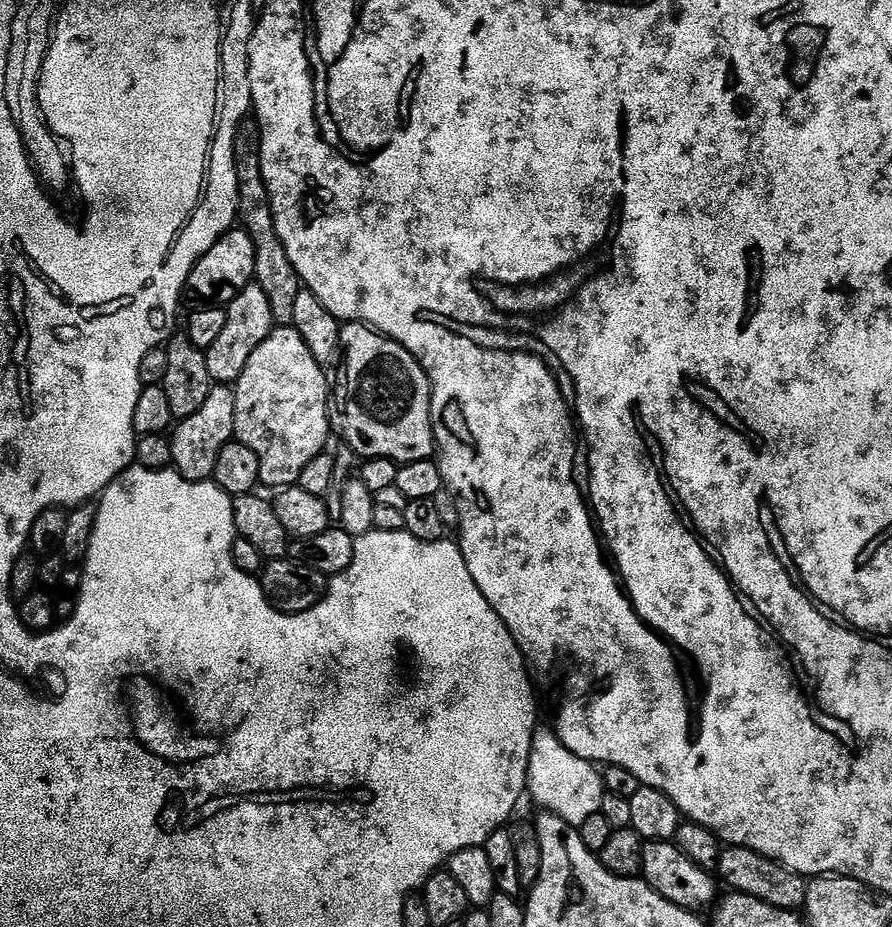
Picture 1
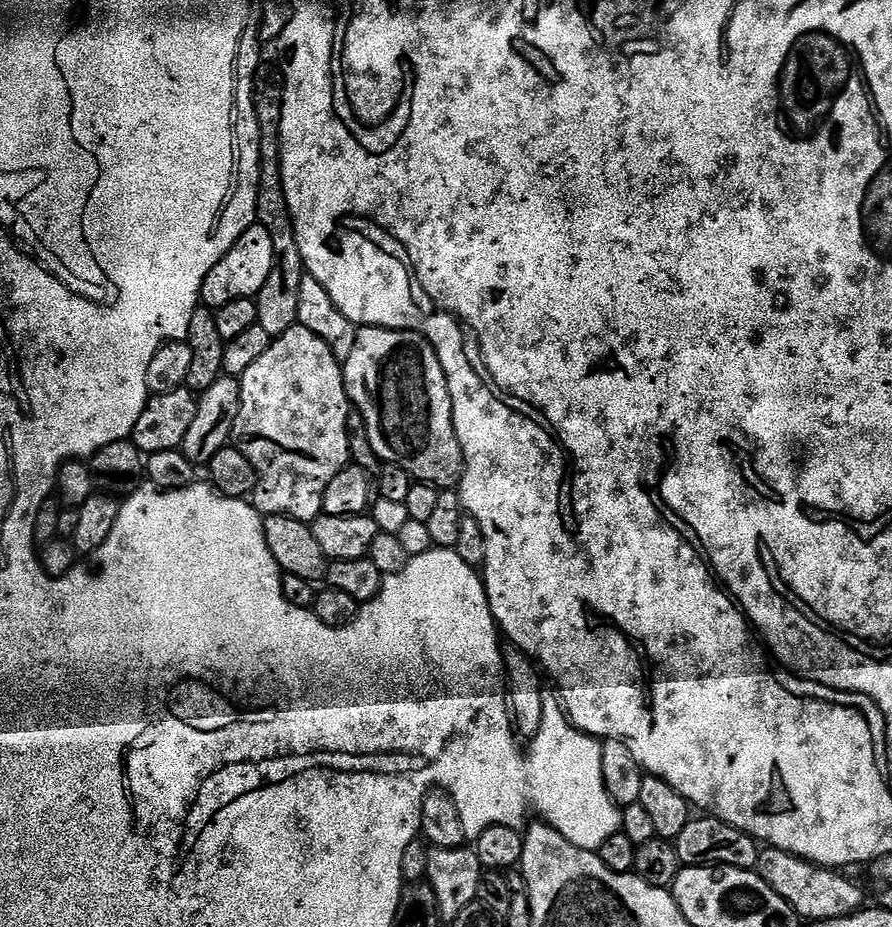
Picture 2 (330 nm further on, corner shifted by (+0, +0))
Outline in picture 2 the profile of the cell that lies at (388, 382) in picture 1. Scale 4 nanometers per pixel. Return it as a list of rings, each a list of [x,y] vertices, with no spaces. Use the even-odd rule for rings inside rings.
[[[364,326],[357,331],[354,350],[350,350],[350,358],[343,361],[342,367],[348,399],[351,407],[355,411],[357,408],[364,419],[364,432],[377,461],[402,466],[402,470],[412,475],[413,481],[434,484],[441,490],[451,489],[462,475],[464,456],[452,421],[452,399],[446,374],[429,340],[419,332]]]

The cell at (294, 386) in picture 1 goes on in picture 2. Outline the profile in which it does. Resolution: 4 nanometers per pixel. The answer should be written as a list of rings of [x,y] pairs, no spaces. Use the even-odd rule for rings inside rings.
[[[297,322],[290,330],[286,330],[280,336],[275,337],[269,343],[266,354],[262,354],[262,358],[258,358],[258,362],[254,362],[254,366],[250,366],[250,370],[243,372],[238,379],[240,381],[240,405],[238,406],[238,414],[232,423],[230,440],[234,447],[248,459],[250,466],[256,472],[256,486],[253,488],[250,497],[252,507],[264,516],[289,516],[305,522],[316,520],[324,511],[322,494],[326,494],[326,486],[330,484],[330,478],[334,478],[334,474],[338,474],[338,470],[342,470],[350,462],[350,456],[348,456],[350,401],[348,391],[344,388],[344,369],[341,361],[334,358],[330,346],[326,346],[326,342],[322,342],[322,338],[318,338],[318,334],[306,330],[306,326]]]

